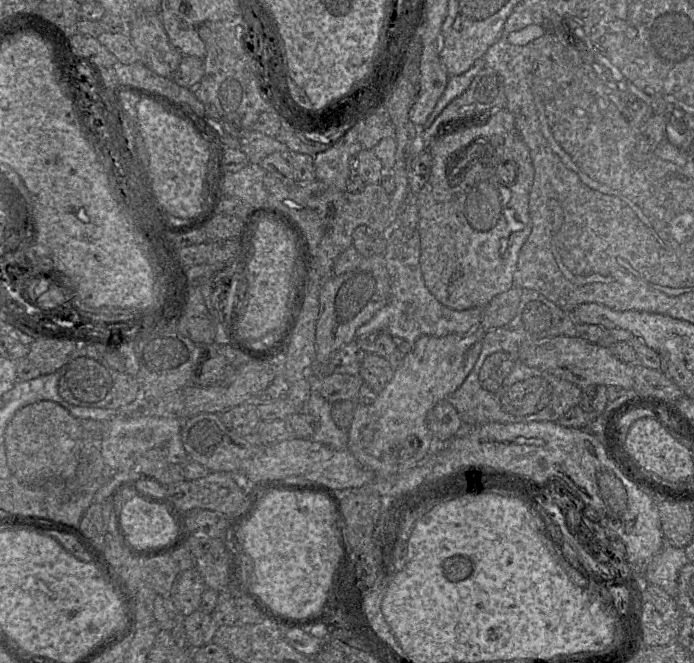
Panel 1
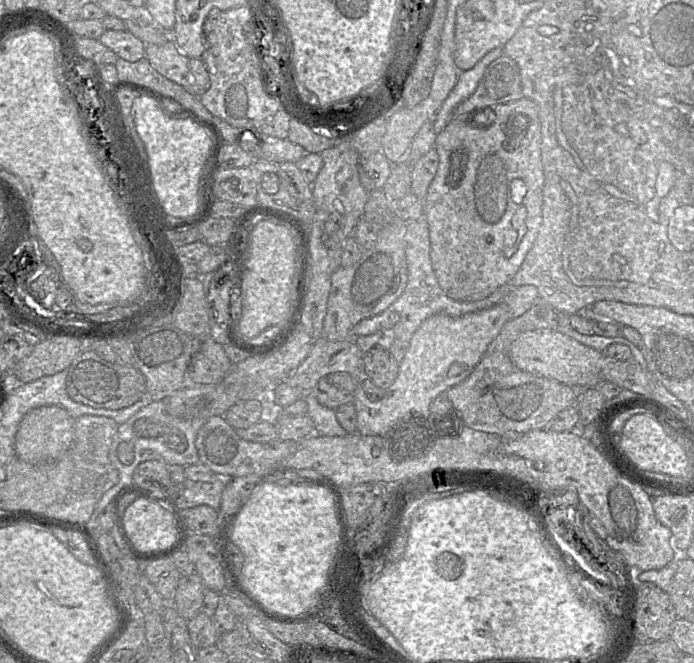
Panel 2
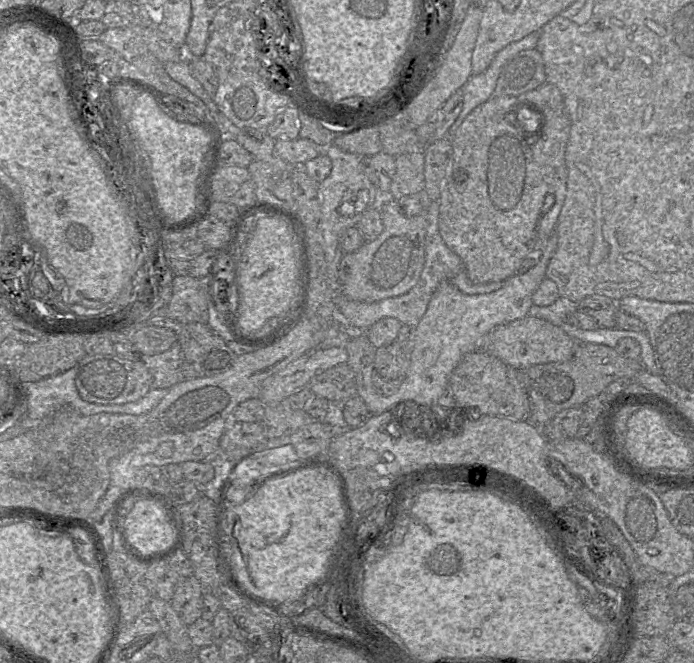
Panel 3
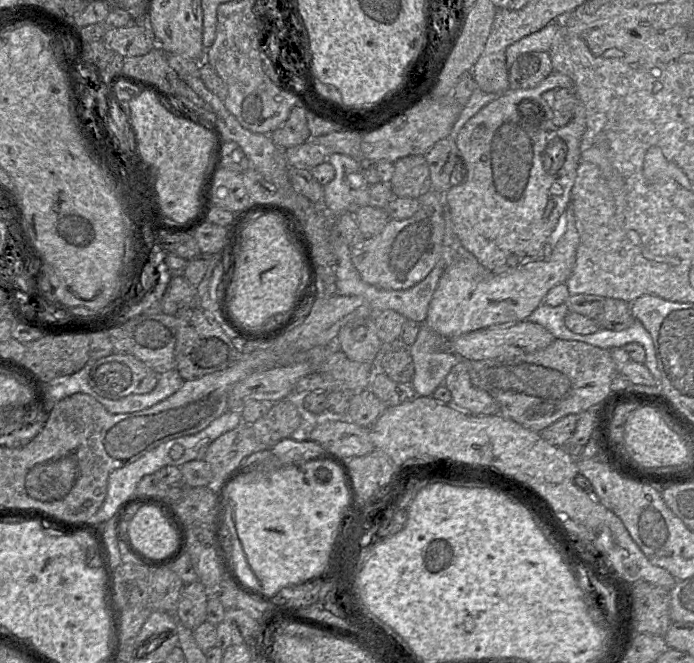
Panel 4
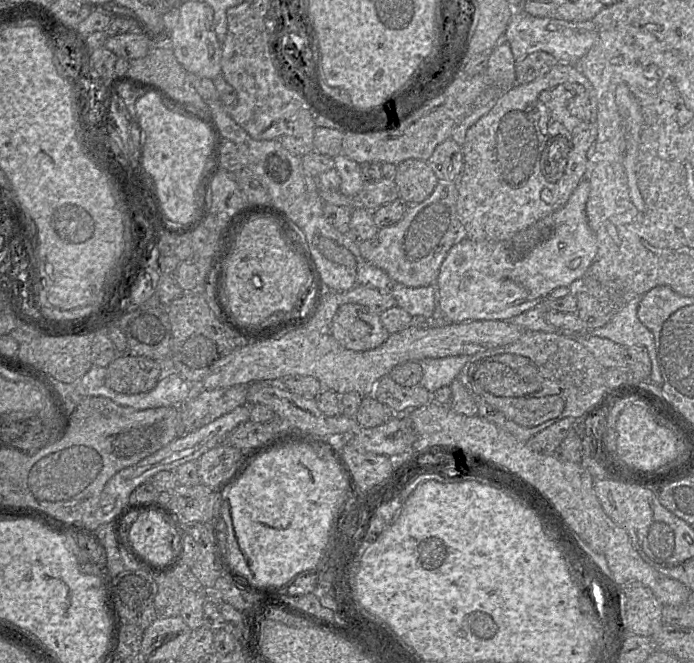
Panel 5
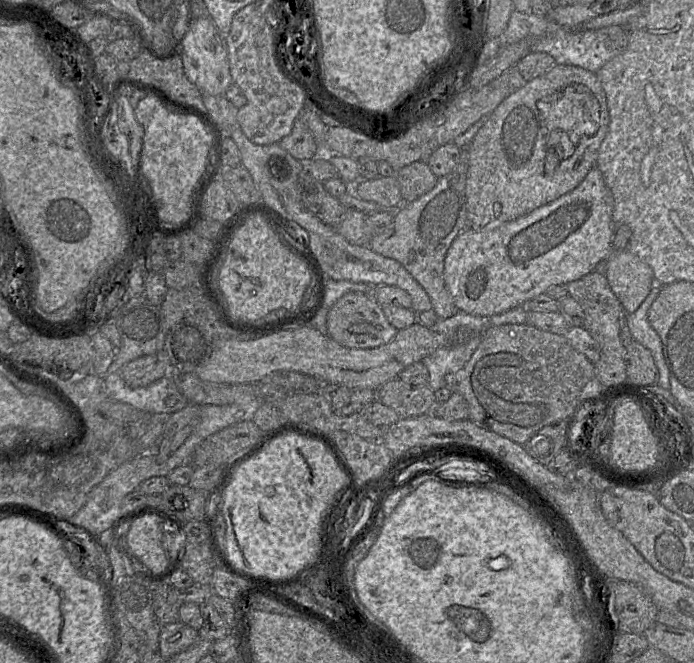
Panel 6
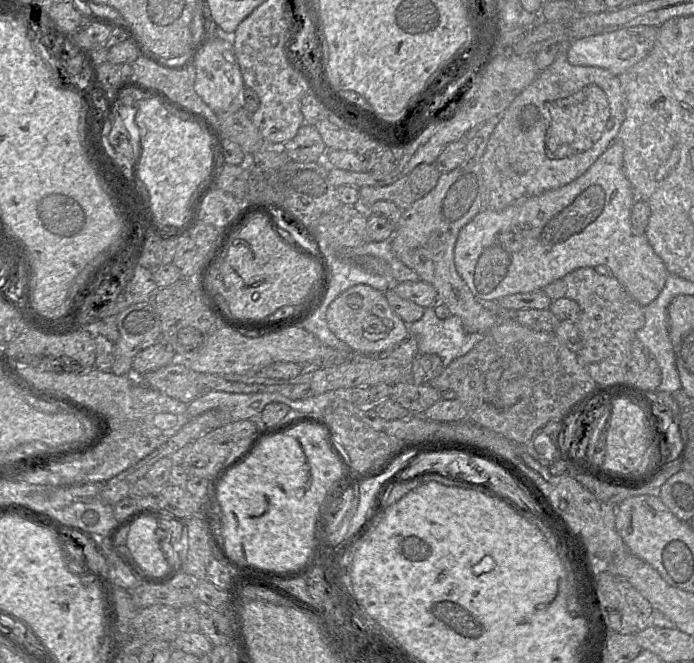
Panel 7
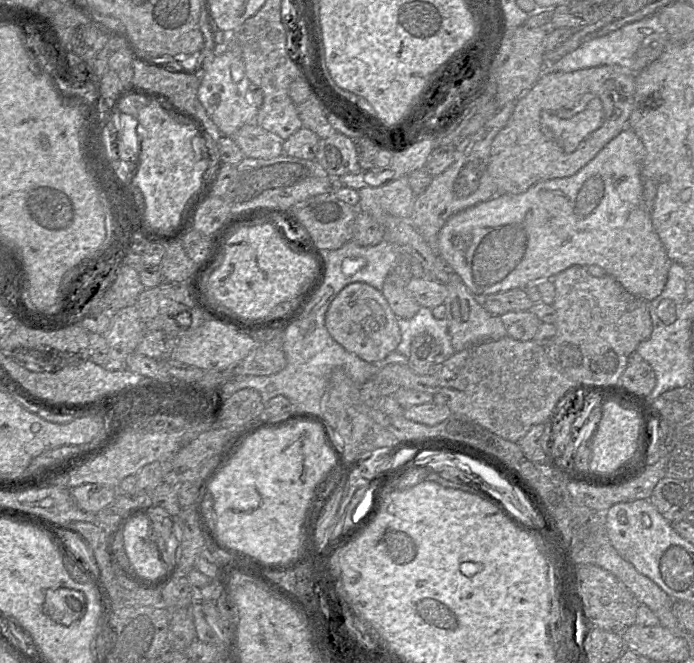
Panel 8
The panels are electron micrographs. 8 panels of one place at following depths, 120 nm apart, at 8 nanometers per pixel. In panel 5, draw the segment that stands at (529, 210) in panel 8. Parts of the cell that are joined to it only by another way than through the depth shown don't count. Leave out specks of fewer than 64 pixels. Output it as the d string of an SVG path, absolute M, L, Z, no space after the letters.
M583 178L562 208L510 239L496 242L472 241L462 236L447 253L436 280L439 315L455 323L509 320L544 301L556 288L576 287L586 275L598 251L596 236L586 216L589 192L590 183Z

